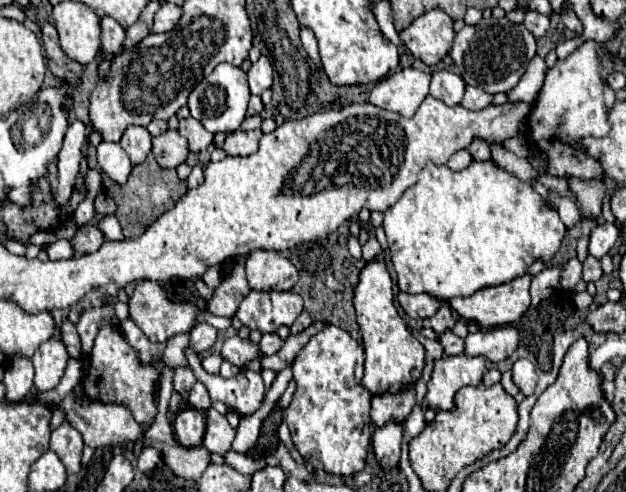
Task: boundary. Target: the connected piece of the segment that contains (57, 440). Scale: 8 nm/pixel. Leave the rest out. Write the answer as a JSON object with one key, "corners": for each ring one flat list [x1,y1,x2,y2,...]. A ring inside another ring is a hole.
{"corners":[[63,422,51,434,51,450,57,452,61,462,67,468,67,474,75,474,81,468,81,452,83,452,83,436,69,422]]}

